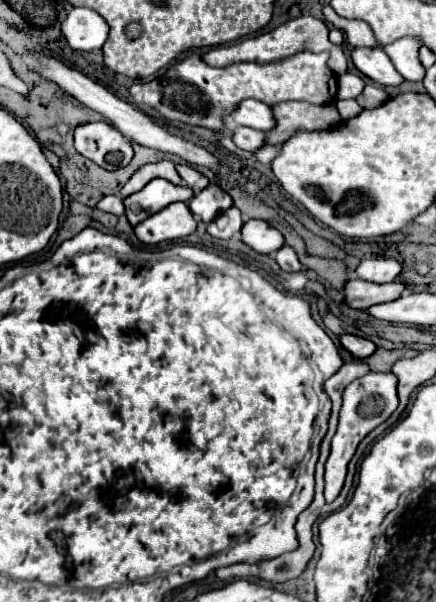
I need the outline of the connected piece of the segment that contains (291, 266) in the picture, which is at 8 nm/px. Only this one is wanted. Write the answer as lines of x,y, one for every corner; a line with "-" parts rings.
283,245
275,253
275,261
281,267
281,271
301,271
301,263
297,261
297,255
289,245

